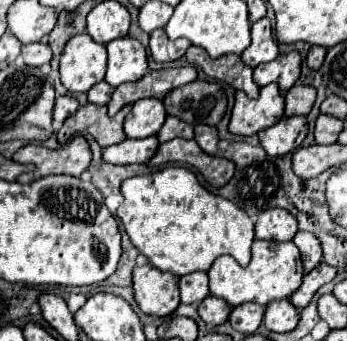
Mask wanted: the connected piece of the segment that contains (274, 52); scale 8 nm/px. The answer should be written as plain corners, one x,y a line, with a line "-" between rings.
262,17
252,25
252,43
240,55
248,67
258,67
260,63
268,63
278,57
278,43
272,37
272,27
268,17

